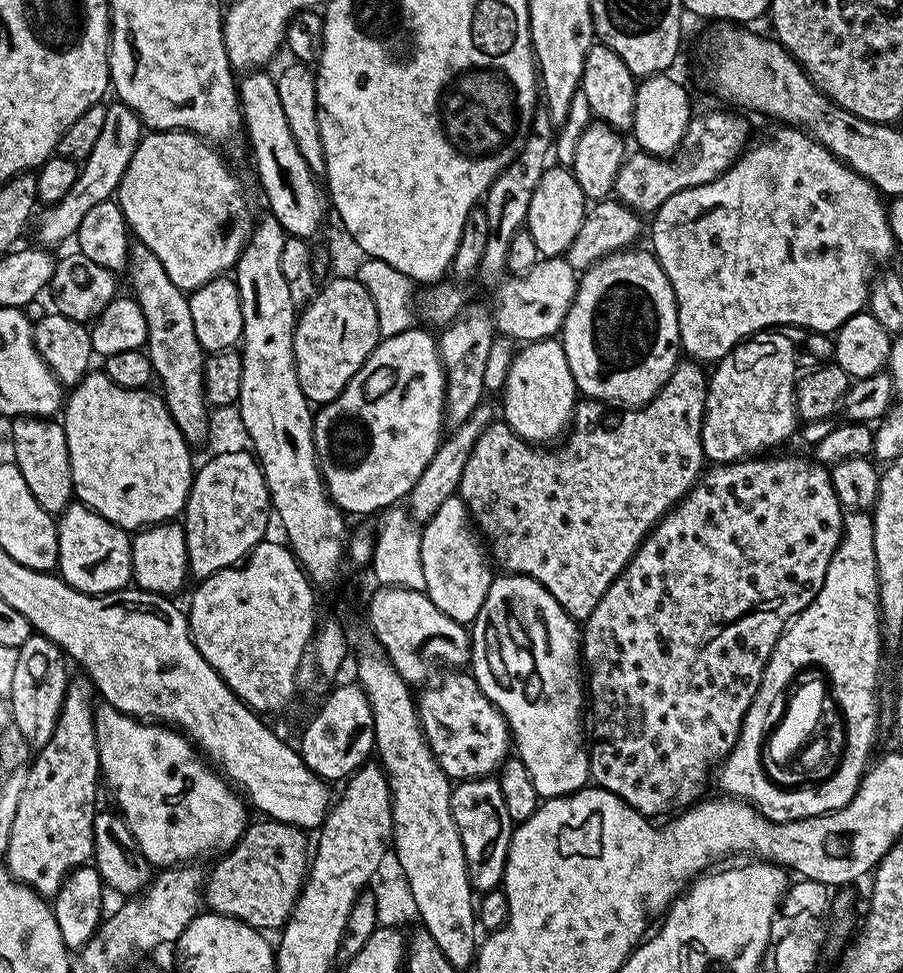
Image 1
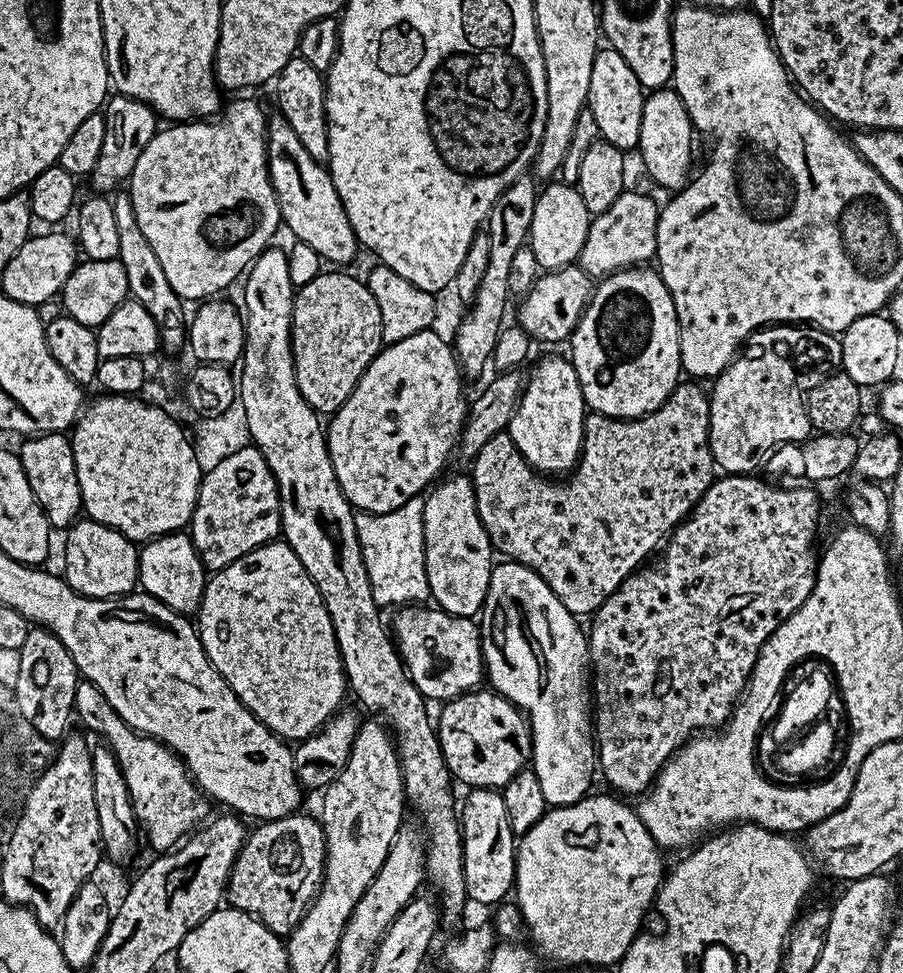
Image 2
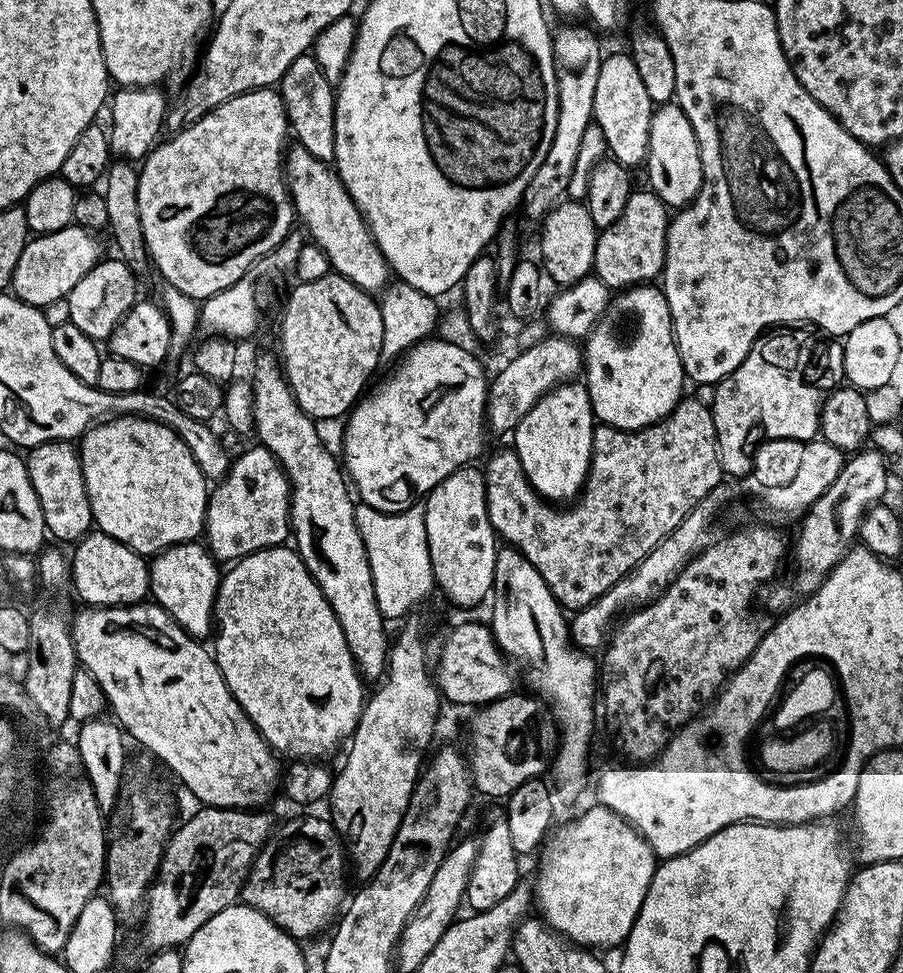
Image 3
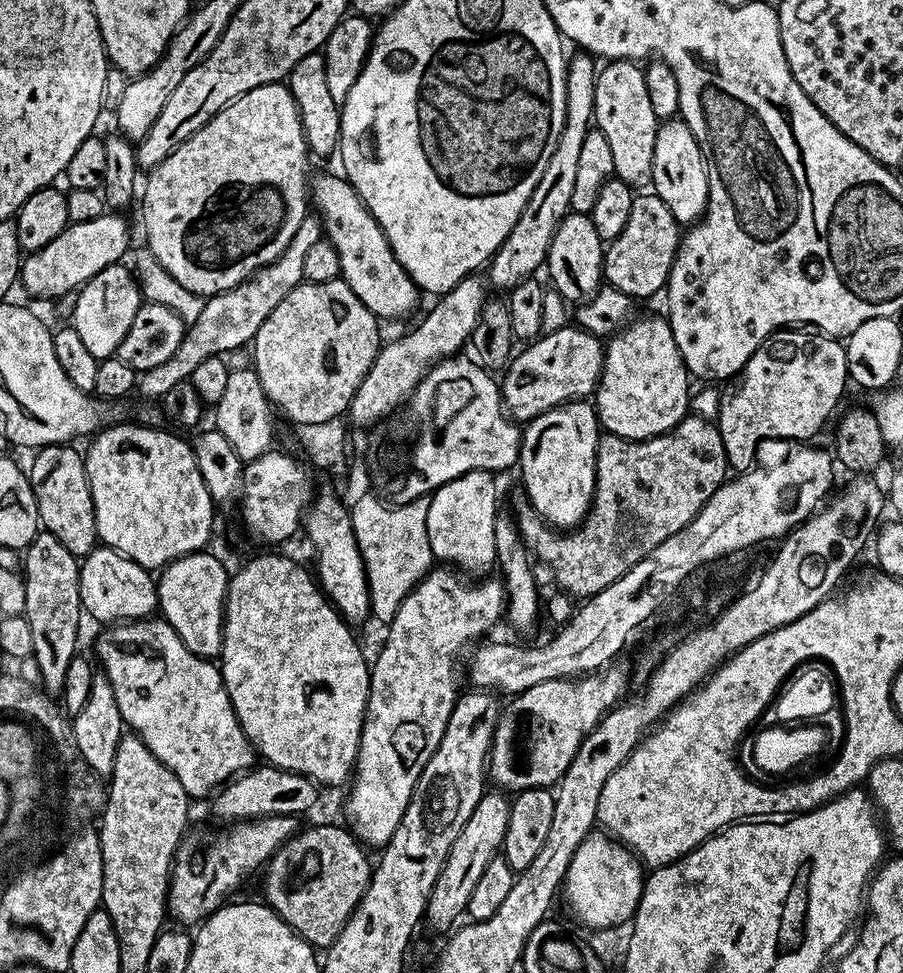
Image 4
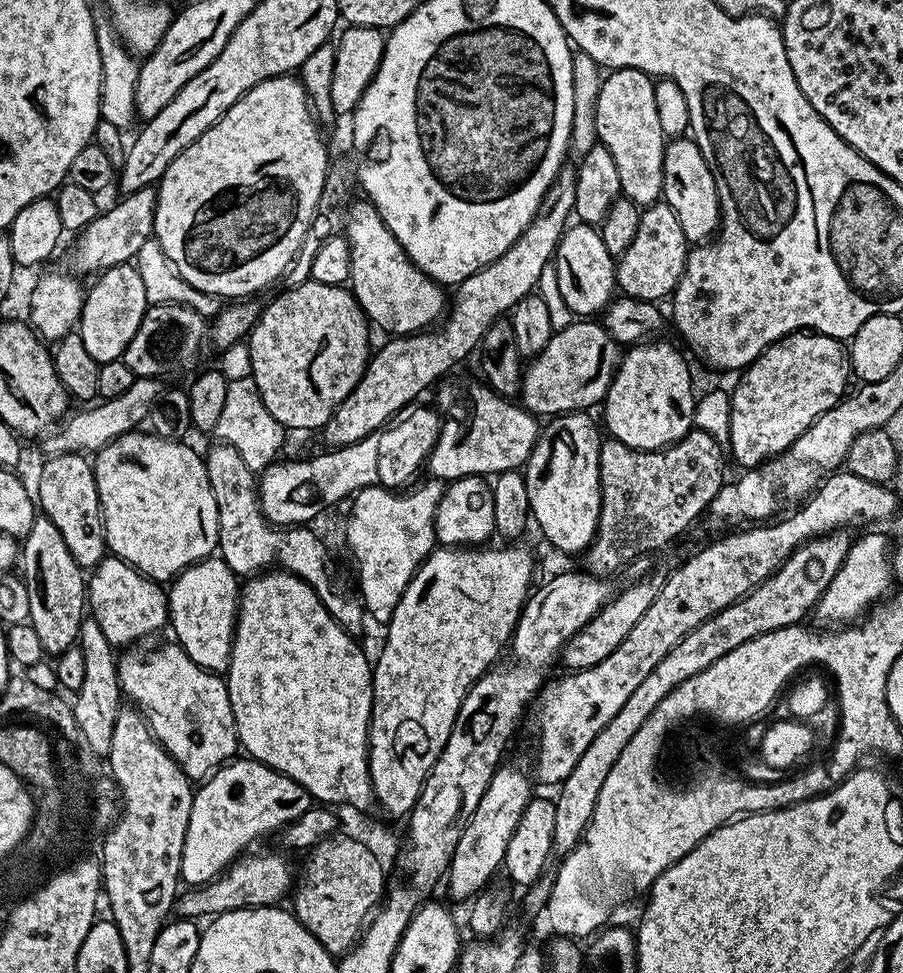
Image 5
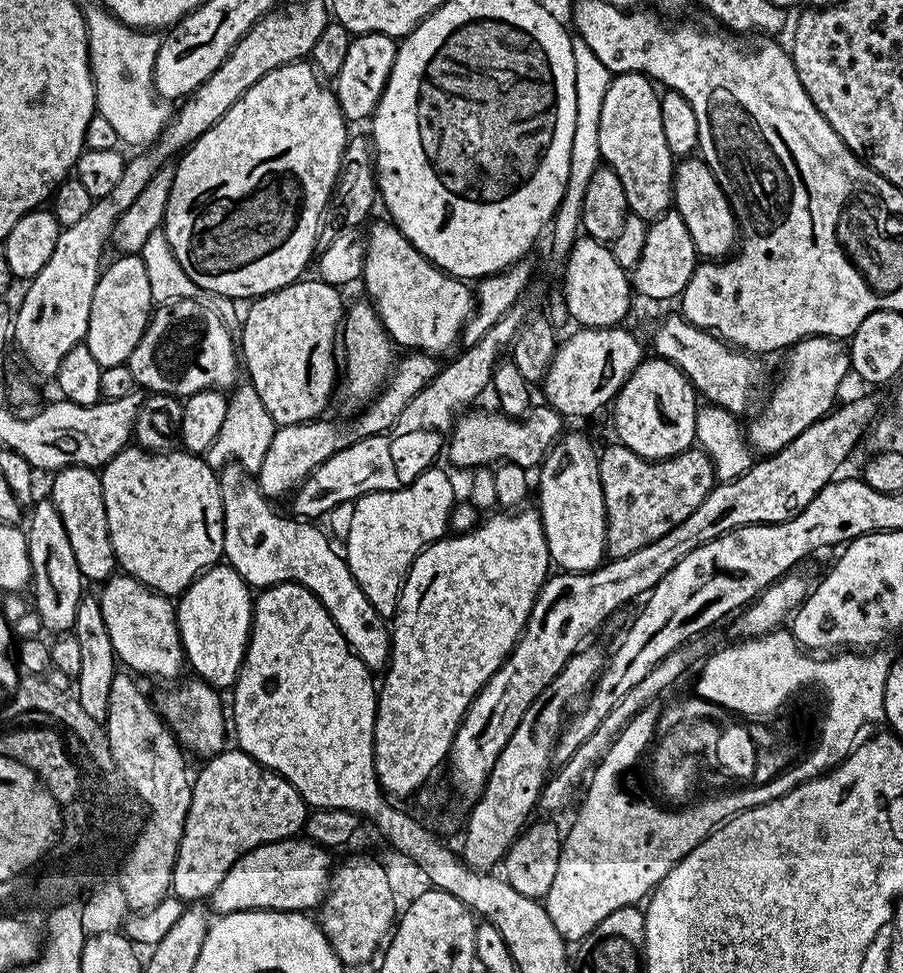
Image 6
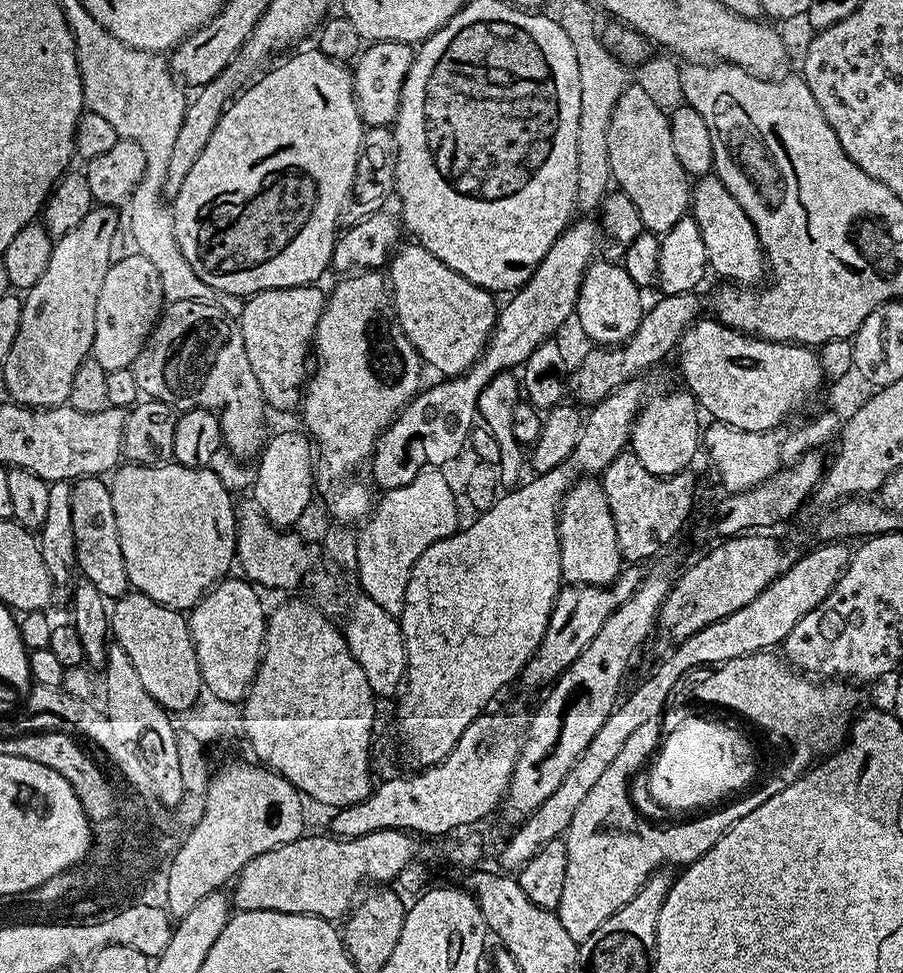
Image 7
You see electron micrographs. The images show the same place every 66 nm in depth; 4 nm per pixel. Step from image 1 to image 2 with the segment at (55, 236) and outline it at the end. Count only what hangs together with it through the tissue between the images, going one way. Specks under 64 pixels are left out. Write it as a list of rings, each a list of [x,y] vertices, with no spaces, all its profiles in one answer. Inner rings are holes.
[[[119,94],[109,95],[102,111],[106,135],[102,141],[102,152],[98,154],[98,166],[94,166],[90,183],[96,187],[93,189],[97,193],[108,194],[119,189],[131,176],[142,150],[146,150],[150,138],[154,138],[158,130],[158,117],[150,105]]]

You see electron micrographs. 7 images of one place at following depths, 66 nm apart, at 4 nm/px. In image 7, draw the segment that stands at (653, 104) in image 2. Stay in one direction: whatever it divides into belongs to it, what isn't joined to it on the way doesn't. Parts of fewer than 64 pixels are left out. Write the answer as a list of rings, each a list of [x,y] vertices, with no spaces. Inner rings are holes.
[[[714,174],[701,176],[692,184],[692,202],[690,205],[690,215],[698,222],[698,230],[702,230],[702,243],[706,245],[706,254],[708,255],[708,267],[713,273],[724,276],[725,281],[741,282],[748,284],[752,278],[758,277],[764,272],[764,249],[760,246],[760,239],[750,222],[746,218],[746,210],[738,206],[738,198],[726,190],[726,186]]]

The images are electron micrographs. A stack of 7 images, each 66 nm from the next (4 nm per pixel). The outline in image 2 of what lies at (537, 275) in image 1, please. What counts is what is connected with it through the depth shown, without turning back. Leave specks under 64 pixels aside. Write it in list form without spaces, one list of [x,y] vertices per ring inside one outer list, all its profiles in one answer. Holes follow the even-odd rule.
[[[578,266],[545,271],[527,296],[519,301],[518,324],[533,341],[545,340],[548,344],[556,344],[559,340],[567,341],[578,326],[580,315],[584,313],[584,307],[592,296],[593,287],[593,277],[586,275]]]

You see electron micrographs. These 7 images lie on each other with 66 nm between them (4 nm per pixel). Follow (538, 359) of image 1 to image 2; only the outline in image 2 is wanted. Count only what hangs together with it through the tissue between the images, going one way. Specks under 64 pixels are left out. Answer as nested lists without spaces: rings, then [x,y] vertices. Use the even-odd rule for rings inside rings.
[[[548,356],[536,364],[536,369],[526,376],[519,396],[516,414],[506,429],[509,438],[518,446],[518,450],[526,457],[529,464],[541,474],[567,474],[576,467],[580,459],[580,447],[584,444],[584,418],[586,405],[578,374],[574,370],[571,359],[560,356]]]

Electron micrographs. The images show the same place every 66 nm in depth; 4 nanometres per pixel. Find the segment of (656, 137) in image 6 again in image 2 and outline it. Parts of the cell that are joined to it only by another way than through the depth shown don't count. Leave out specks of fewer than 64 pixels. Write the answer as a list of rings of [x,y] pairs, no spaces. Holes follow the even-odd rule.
[[[604,46],[597,51],[594,67],[590,73],[590,94],[588,109],[594,114],[594,122],[598,122],[600,139],[621,150],[635,149],[640,143],[642,134],[642,106],[646,90],[638,82],[634,70],[630,70],[630,62],[618,54],[611,46]]]

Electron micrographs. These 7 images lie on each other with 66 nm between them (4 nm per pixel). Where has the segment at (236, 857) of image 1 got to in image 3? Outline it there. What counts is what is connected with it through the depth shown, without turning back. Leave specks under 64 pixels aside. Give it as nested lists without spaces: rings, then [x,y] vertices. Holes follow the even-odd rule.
[[[300,816],[297,820],[288,820],[273,831],[264,847],[256,853],[256,860],[240,891],[240,900],[266,914],[266,918],[287,936],[305,942],[323,924],[331,925],[337,919],[346,900],[344,864],[346,868],[344,842],[331,819]]]

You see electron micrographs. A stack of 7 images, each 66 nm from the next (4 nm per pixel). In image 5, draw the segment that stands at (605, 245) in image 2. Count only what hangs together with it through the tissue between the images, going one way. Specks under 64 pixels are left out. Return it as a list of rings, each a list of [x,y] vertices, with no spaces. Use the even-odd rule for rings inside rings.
[[[663,202],[647,205],[641,211],[634,242],[630,242],[630,246],[626,246],[626,250],[616,260],[617,289],[636,300],[660,302],[663,296],[664,299],[671,297],[682,278],[689,251],[690,245],[686,234],[682,234],[678,214],[674,214],[674,210],[670,210],[670,206]]]

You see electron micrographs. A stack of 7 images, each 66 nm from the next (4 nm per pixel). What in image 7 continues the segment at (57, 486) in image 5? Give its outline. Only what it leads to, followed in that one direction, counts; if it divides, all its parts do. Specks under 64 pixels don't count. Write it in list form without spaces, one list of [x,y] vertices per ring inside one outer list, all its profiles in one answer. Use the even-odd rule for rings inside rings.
[[[81,476],[72,484],[72,505],[70,518],[74,520],[74,542],[76,543],[76,568],[79,575],[90,578],[98,589],[98,594],[105,598],[119,598],[129,591],[126,574],[126,558],[122,558],[122,546],[118,538],[118,524],[114,522],[114,502],[111,487],[101,477]]]

